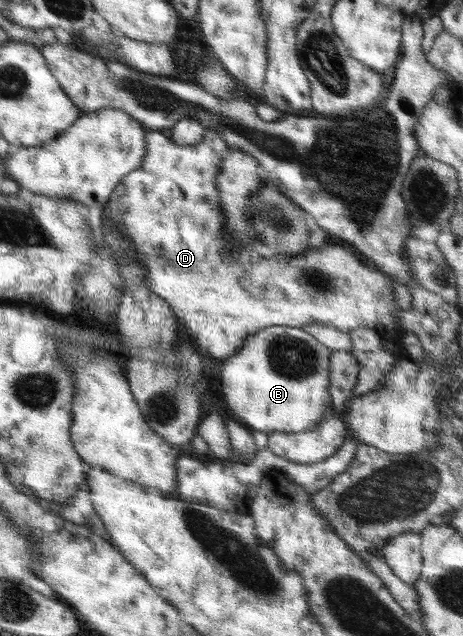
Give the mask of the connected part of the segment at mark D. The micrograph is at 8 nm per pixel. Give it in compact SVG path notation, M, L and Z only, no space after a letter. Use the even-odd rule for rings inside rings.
M146 129L146 143L147 143L147 156L141 163L139 169L127 173L126 177L122 180L122 183L109 195L107 203L105 203L104 209L100 212L99 221L105 218L107 220L113 220L117 230L125 232L127 236L127 242L133 244L134 249L138 252L141 264L145 266L145 283L155 294L159 295L159 298L163 298L175 315L182 333L186 333L189 337L193 338L197 342L197 346L201 349L205 349L207 353L210 353L217 359L227 359L231 355L235 355L243 343L247 341L247 337L255 335L257 331L265 329L265 327L271 327L275 325L291 326L291 327L305 327L305 325L311 325L311 323L319 323L319 325L331 325L331 327L337 327L343 331L348 332L349 329L359 329L359 327L367 327L371 331L380 337L387 337L391 335L393 342L401 342L405 337L406 329L401 327L399 319L395 316L395 309L399 309L399 305L393 298L393 278L387 276L384 272L379 270L376 266L371 266L368 260L353 248L347 245L333 245L329 243L329 240L323 244L321 249L309 249L305 255L299 255L299 257L291 257L287 259L286 255L265 256L261 250L253 248L242 248L241 250L229 250L225 245L225 230L227 230L227 219L223 223L223 213L219 213L219 194L216 191L214 180L215 174L219 171L219 164L223 153L226 149L229 149L227 143L223 137L216 133L213 129L206 129L206 135L203 137L201 143L195 146L181 146L173 143L171 139L165 137L159 130Z

